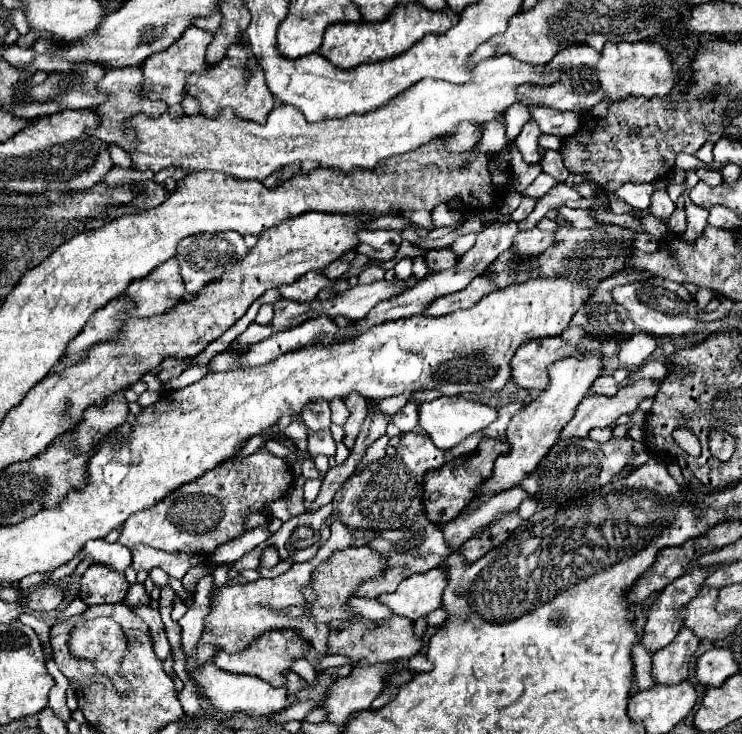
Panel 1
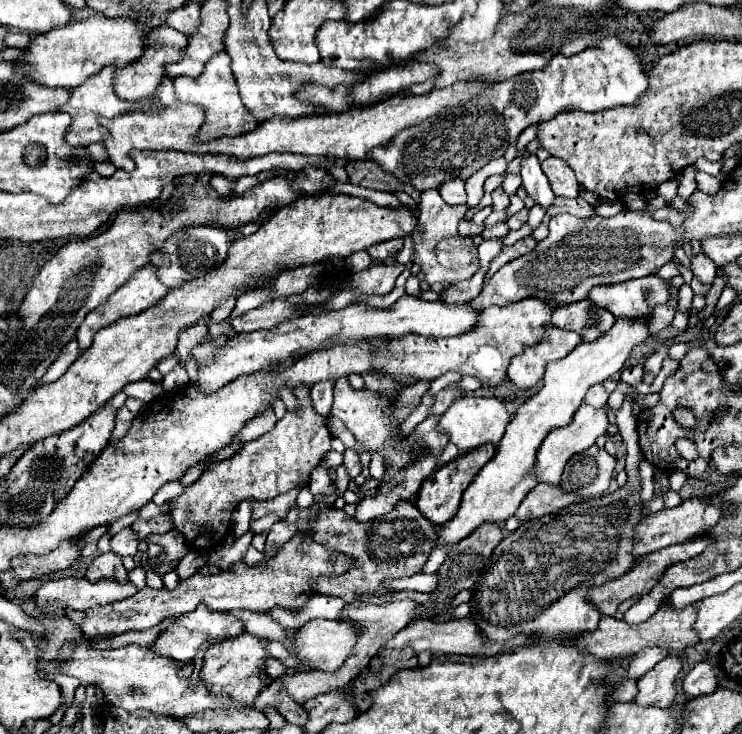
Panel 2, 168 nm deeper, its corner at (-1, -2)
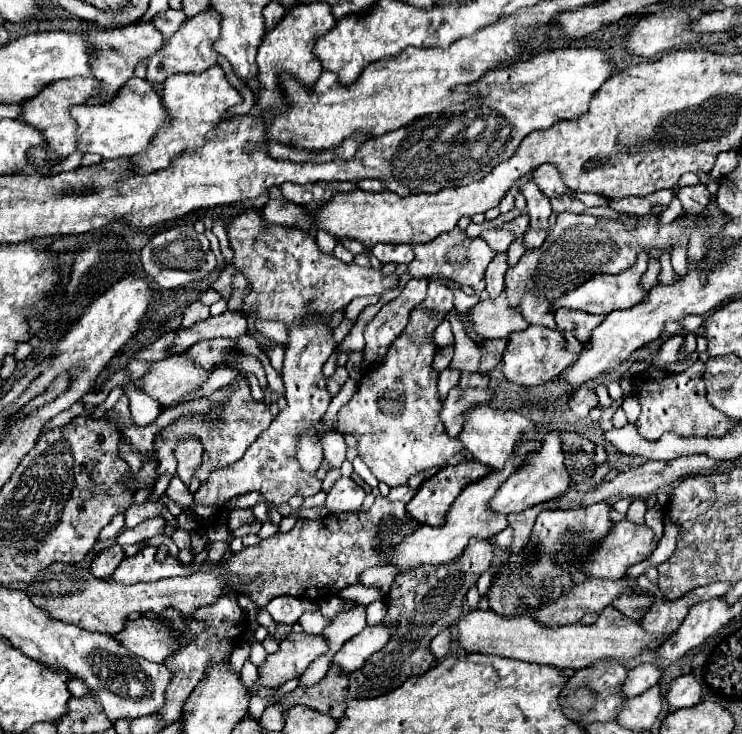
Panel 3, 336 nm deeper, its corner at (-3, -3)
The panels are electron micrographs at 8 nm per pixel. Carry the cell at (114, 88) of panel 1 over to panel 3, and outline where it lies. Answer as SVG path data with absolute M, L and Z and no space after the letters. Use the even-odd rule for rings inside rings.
M77 76L77 78L69 78L69 80L51 82L37 96L23 102L23 112L21 112L19 120L29 122L31 126L37 126L37 130L41 130L41 134L45 134L45 142L49 142L49 148L57 150L57 154L67 158L77 148L77 138L75 138L77 124L71 120L69 108L75 104L83 104L95 92L97 92L97 80L91 76Z

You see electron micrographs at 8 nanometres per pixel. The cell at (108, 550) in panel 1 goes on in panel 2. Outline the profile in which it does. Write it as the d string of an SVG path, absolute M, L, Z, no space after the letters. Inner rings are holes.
M127 527L111 537L111 551L119 557L135 557L137 553L137 535Z

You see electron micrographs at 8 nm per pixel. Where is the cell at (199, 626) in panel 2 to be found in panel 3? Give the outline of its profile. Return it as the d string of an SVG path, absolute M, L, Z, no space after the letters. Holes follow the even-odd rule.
M141 616L137 620L127 620L123 630L113 638L117 638L117 642L129 648L131 654L145 658L149 662L163 664L169 654L177 652L179 644L193 640L203 630L203 622L189 620L187 626L189 628L185 632L185 638L183 634L175 638L175 634L169 628L161 628L157 622L151 622L145 616Z

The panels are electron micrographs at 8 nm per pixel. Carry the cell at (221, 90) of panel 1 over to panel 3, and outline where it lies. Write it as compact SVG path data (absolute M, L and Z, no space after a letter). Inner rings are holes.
M219 64L211 66L209 70L201 74L173 74L163 82L161 100L165 102L165 110L169 110L169 122L157 132L157 138L153 138L153 144L149 144L149 150L145 154L135 154L131 158L133 170L139 174L151 174L155 170L161 170L169 166L171 158L183 150L193 150L203 144L205 134L219 124L223 114L235 106L241 104L241 94L227 82L225 72Z

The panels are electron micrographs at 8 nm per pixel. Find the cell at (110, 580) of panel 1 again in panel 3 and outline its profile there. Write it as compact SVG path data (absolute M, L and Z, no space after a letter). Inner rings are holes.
M113 544L111 548L107 548L95 556L95 560L91 564L91 574L95 574L101 580L107 580L113 574L113 570L121 564L123 558L125 558L123 548L119 544Z

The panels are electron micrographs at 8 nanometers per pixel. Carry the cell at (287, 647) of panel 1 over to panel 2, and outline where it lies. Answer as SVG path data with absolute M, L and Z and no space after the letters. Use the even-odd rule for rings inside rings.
M241 633L237 637L225 639L221 643L213 643L207 651L205 651L205 659L203 659L203 669L201 669L201 677L203 681L207 681L215 691L227 693L229 697L233 697L235 701L239 701L241 705L251 705L255 701L255 697L267 689L267 685L263 683L263 679L259 677L261 671L265 671L265 659L267 659L269 651L265 647L265 641L261 637L255 637L251 633Z

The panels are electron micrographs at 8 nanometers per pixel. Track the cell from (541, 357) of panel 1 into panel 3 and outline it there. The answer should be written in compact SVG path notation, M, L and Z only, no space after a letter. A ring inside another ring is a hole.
M529 326L523 332L513 332L509 336L507 350L503 354L503 374L509 382L515 382L519 386L539 386L553 378L557 378L569 364L573 364L577 358L567 352L567 342L559 330L543 328L543 326Z

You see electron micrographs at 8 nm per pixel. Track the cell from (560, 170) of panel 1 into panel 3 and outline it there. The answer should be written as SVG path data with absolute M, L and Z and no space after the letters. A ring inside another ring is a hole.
M543 164L539 166L533 176L535 184L539 186L539 190L547 196L547 198L555 198L555 196L561 196L561 194L569 194L569 188L563 184L561 176L557 170L553 170L551 164Z

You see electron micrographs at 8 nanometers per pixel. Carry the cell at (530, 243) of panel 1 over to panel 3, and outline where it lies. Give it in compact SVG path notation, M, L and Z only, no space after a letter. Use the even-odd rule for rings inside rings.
M497 254L493 258L493 262L489 264L489 268L487 268L487 274L485 274L489 298L497 298L503 292L503 288L505 288L505 272L507 272L507 256Z

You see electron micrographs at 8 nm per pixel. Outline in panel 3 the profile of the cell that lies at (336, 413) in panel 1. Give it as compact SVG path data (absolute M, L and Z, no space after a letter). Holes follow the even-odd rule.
M431 280L429 282L429 290L427 290L427 298L411 310L409 316L409 324L407 328L393 340L393 344L387 350L385 362L381 362L381 366L373 366L373 370L365 372L359 380L359 386L353 394L353 398L337 412L337 422L335 426L327 426L319 422L317 426L309 428L309 430L301 430L301 434L297 436L297 462L301 464L301 468L309 474L315 474L317 468L321 466L323 459L323 451L320 445L320 436L326 432L339 432L339 434L351 434L357 440L357 450L359 450L359 458L369 466L369 470L373 472L373 476L379 482L385 482L387 486L405 486L407 480L411 476L423 474L429 476L435 470L443 468L447 464L449 458L453 458L455 454L463 452L461 440L459 438L449 438L445 434L445 428L439 420L439 412L443 406L443 398L437 392L437 380L439 380L439 372L433 368L433 356L437 346L433 344L433 332L435 328L445 320L445 314L453 308L453 292L451 288L447 288L445 284L441 284L439 280ZM429 310L433 310L433 314L441 314L441 320L429 318Z

